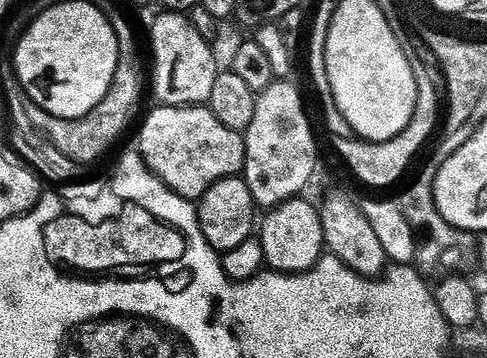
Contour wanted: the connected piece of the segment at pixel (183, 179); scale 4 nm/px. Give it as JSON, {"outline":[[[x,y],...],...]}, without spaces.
{"outline":[[[200,105],[194,108],[193,114],[191,113],[183,113],[180,119],[175,119],[176,112],[171,109],[163,109],[160,110],[160,115],[157,112],[151,111],[147,115],[147,120],[143,123],[143,128],[139,131],[139,144],[137,144],[137,150],[140,155],[142,155],[143,159],[147,163],[147,167],[154,175],[163,182],[170,191],[173,193],[177,193],[182,199],[190,199],[192,201],[198,201],[202,195],[205,194],[211,186],[217,181],[221,181],[222,179],[229,179],[235,176],[238,176],[243,169],[243,162],[247,159],[247,144],[245,142],[244,136],[240,134],[238,131],[234,131],[233,129],[225,129],[225,125],[221,125],[221,121],[217,121],[217,117],[213,117],[213,113],[211,112],[211,108],[206,105]]]}

